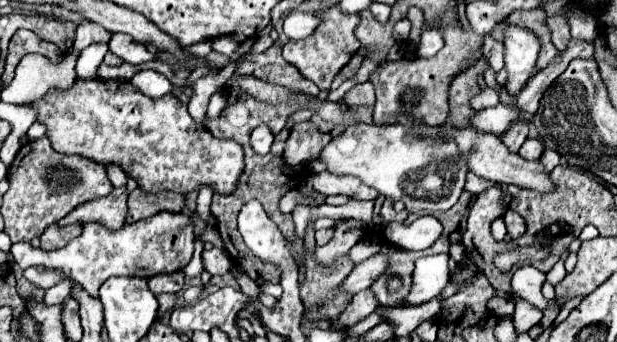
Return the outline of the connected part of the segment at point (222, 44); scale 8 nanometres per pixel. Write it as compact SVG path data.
M221 36L221 38L213 40L213 50L221 52L221 54L227 54L227 56L231 56L233 52L237 52L239 46L241 46L241 42L237 42L237 40L231 38L231 36Z

